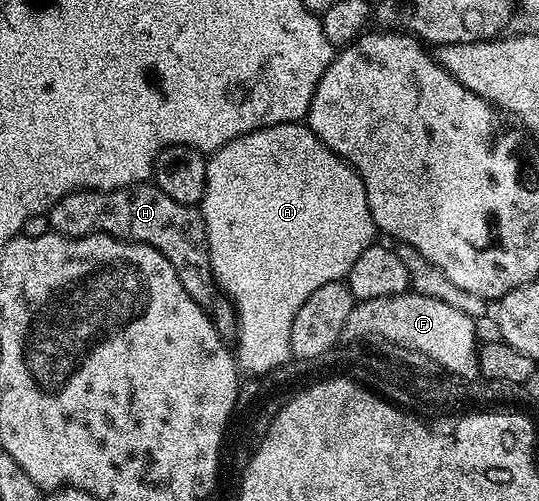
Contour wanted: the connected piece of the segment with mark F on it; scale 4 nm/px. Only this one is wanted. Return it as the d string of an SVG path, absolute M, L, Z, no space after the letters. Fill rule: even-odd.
M407 290L398 296L357 301L352 314L348 314L348 322L344 322L342 340L348 342L357 336L387 340L426 355L435 363L453 368L454 371L473 373L480 347L474 322L475 317L448 306L448 302L424 298L424 294Z

